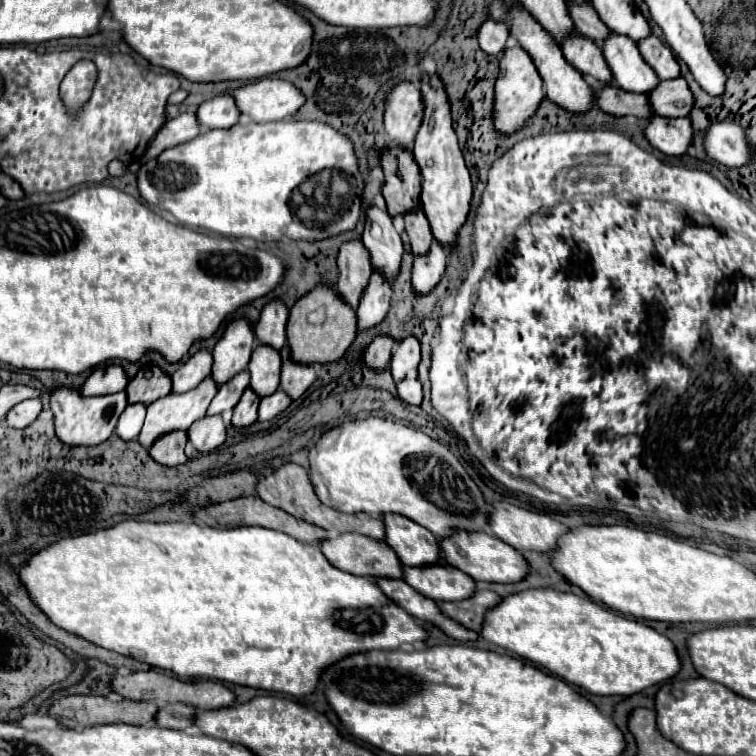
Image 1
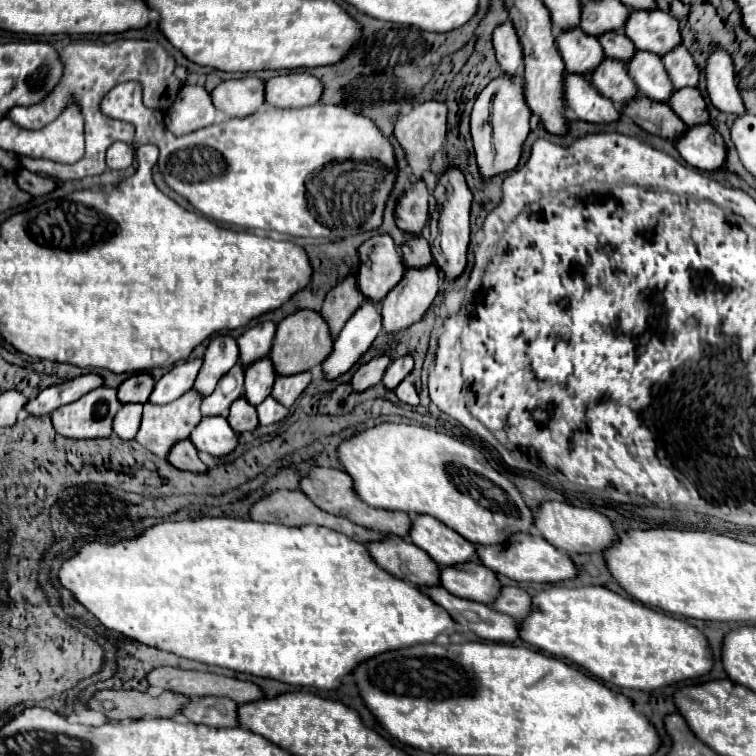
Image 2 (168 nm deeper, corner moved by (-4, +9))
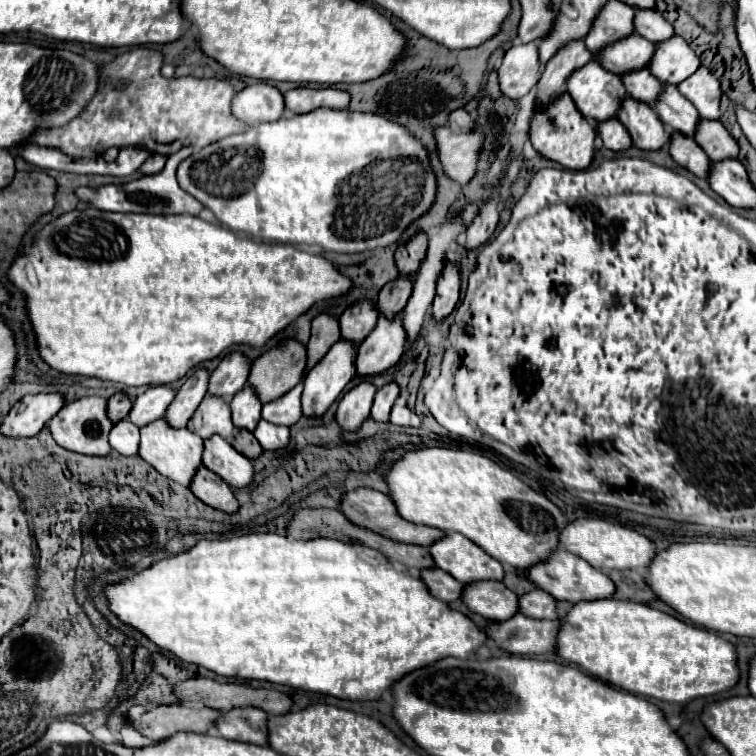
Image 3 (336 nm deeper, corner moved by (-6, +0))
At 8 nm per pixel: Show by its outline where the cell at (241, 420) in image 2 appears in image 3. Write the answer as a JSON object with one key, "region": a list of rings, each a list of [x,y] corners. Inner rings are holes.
{"region":[[[242,431],[242,433],[236,437],[236,441],[232,441],[232,447],[234,447],[238,453],[242,453],[244,457],[248,457],[248,459],[256,459],[256,457],[260,457],[260,453],[262,453],[262,447],[258,445],[256,437],[254,437],[250,431]]]}

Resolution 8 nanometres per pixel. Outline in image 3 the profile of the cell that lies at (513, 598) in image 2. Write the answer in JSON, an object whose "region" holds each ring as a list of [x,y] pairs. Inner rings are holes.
{"region":[[[538,587],[520,597],[520,613],[534,619],[558,619],[556,599]]]}

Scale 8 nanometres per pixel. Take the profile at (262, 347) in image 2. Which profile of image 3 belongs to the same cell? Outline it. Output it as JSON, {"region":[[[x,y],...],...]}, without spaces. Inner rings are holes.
{"region":[[[228,353],[216,369],[210,371],[208,395],[232,399],[244,385],[250,373],[250,361],[242,353]]]}

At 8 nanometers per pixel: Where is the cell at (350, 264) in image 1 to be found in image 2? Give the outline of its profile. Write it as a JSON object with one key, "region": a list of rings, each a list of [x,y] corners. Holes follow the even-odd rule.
{"region":[[[356,274],[344,276],[344,280],[338,282],[326,294],[320,314],[330,324],[332,336],[336,336],[344,328],[348,318],[360,308],[362,302],[364,302],[364,296],[360,296],[360,292],[356,292]]]}

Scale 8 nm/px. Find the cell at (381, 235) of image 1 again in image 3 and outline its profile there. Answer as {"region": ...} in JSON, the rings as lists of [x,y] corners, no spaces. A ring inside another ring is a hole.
{"region":[[[360,301],[352,305],[352,309],[346,309],[340,315],[342,339],[362,343],[366,335],[370,335],[370,331],[374,329],[376,321],[378,321],[378,311],[374,309],[374,303]]]}

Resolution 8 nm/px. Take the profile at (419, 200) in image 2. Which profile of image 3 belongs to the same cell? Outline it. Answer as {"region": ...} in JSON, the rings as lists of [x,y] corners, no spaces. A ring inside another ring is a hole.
{"region":[[[424,233],[416,235],[406,245],[400,245],[394,253],[394,261],[396,261],[400,275],[414,277],[422,259],[426,257],[426,249],[428,249],[428,239],[426,239]]]}

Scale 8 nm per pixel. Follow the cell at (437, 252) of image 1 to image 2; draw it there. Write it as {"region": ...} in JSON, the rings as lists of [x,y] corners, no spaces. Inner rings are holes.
{"region":[[[436,262],[428,268],[408,268],[396,288],[384,298],[384,332],[398,332],[418,322],[436,298],[442,278],[444,274],[436,268]]]}

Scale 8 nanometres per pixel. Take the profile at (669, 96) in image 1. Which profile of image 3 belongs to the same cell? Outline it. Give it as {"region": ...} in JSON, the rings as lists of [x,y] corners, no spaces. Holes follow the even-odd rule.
{"region":[[[702,119],[696,129],[696,143],[704,149],[708,159],[712,163],[726,161],[726,159],[738,159],[738,141],[724,129],[720,121]]]}

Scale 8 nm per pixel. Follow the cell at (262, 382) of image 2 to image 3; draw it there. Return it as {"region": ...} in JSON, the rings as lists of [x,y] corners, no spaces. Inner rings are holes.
{"region":[[[246,385],[230,401],[230,413],[232,413],[234,427],[254,431],[254,425],[258,425],[260,421],[260,409],[262,409],[262,403],[258,401],[254,389]]]}

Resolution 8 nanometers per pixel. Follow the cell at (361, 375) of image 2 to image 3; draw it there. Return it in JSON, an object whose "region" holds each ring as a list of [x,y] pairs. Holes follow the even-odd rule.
{"region":[[[360,383],[342,397],[336,411],[336,421],[342,431],[358,431],[362,427],[362,423],[370,415],[374,393],[376,393],[374,385]]]}

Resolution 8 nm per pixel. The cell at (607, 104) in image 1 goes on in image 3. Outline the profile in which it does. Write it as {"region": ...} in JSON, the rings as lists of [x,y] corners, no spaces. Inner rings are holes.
{"region":[[[674,133],[672,143],[670,143],[670,155],[678,165],[688,169],[696,177],[708,179],[712,163],[710,163],[706,153],[700,149],[700,145],[694,139],[684,137],[680,133]]]}

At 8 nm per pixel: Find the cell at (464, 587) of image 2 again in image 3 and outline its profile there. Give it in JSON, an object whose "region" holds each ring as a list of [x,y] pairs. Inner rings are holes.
{"region":[[[478,581],[464,587],[464,603],[490,621],[506,621],[518,613],[518,595],[500,581]]]}

